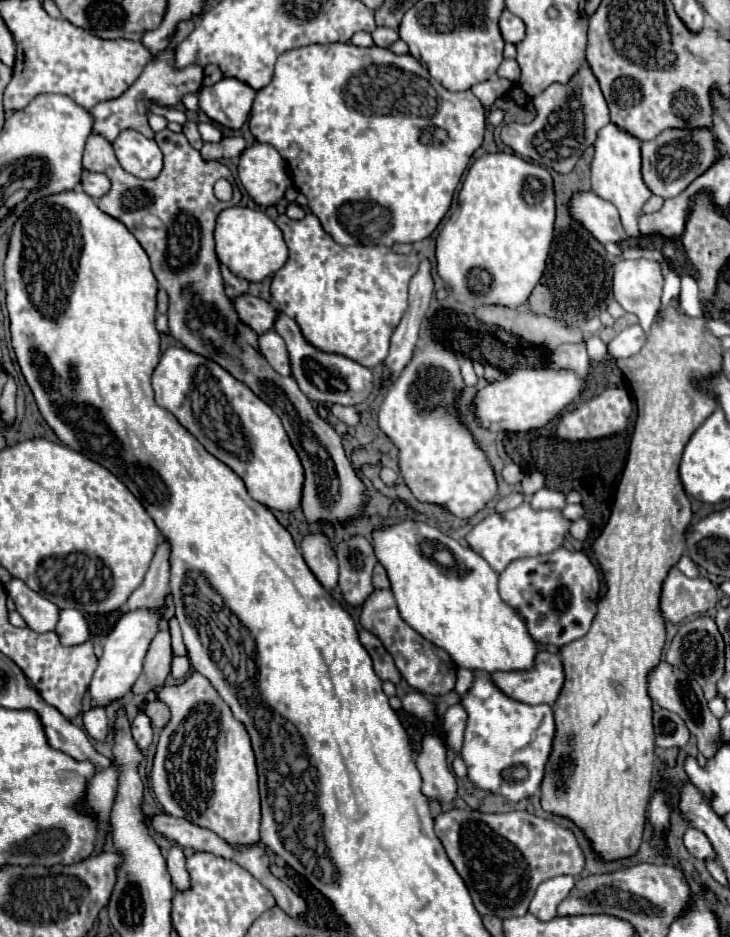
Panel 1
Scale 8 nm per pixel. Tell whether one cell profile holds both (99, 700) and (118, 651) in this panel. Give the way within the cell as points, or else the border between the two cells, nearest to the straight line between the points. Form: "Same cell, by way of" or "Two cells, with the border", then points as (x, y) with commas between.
Same cell, by way of (109, 676)

